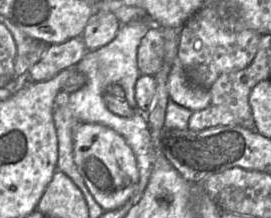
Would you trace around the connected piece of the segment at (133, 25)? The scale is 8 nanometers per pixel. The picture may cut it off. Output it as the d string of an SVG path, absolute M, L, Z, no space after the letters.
M146 19L130 21L122 24L116 37L107 45L93 51L87 51L80 60L79 68L85 73L87 80L93 84L119 85L123 88L125 99L132 108L137 108L135 85L141 73L137 65L137 51L142 38L153 24Z

